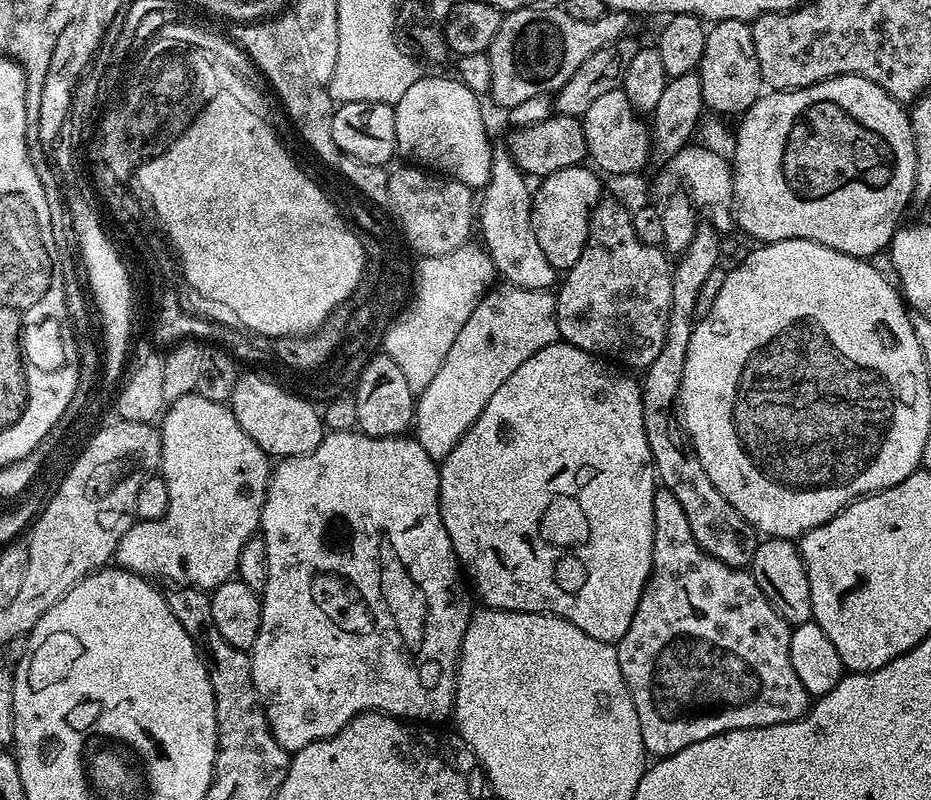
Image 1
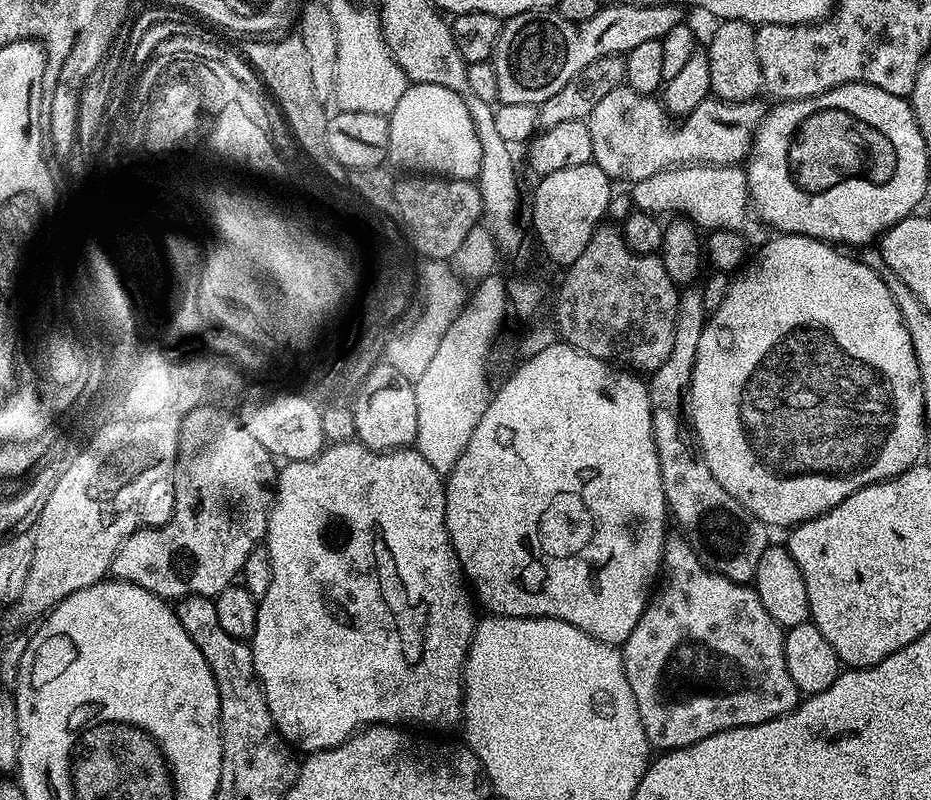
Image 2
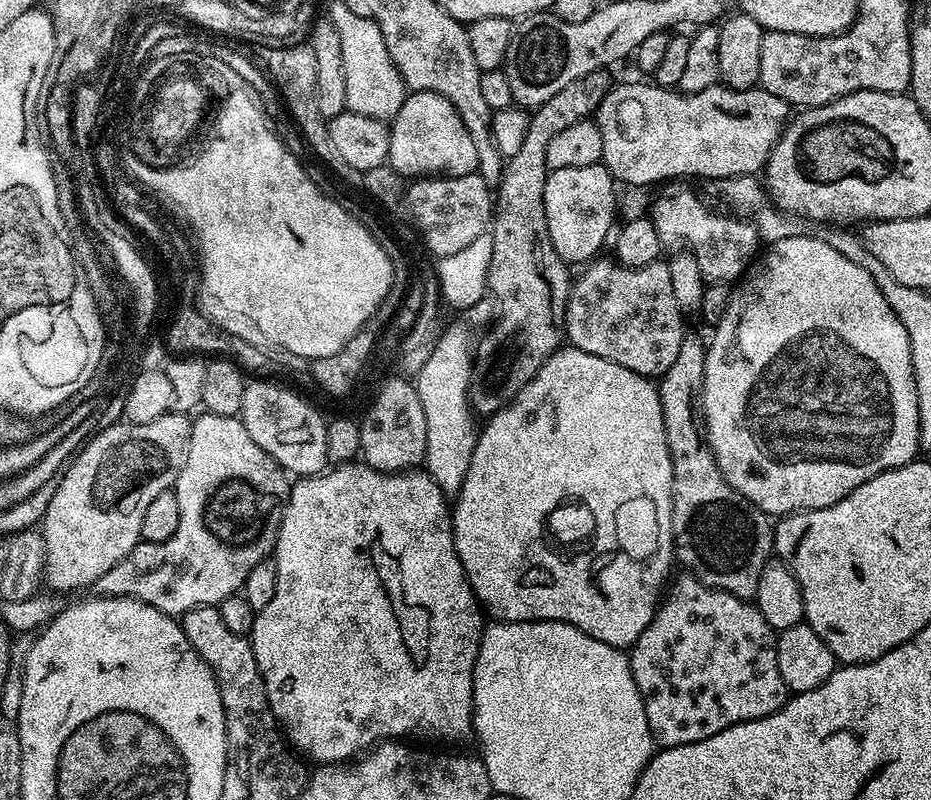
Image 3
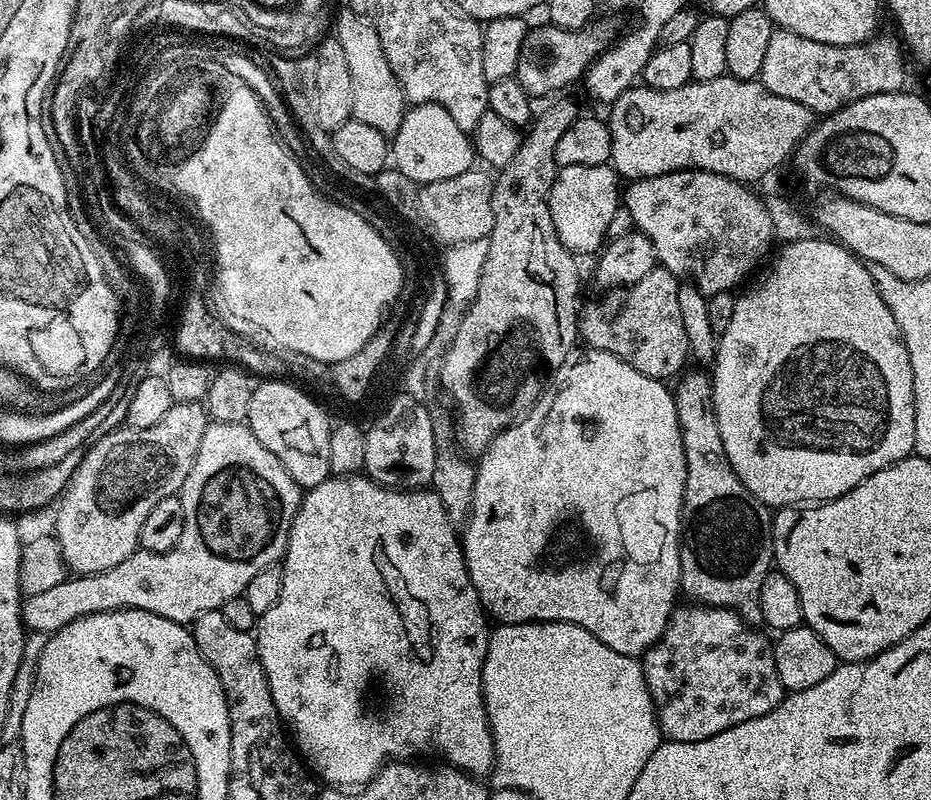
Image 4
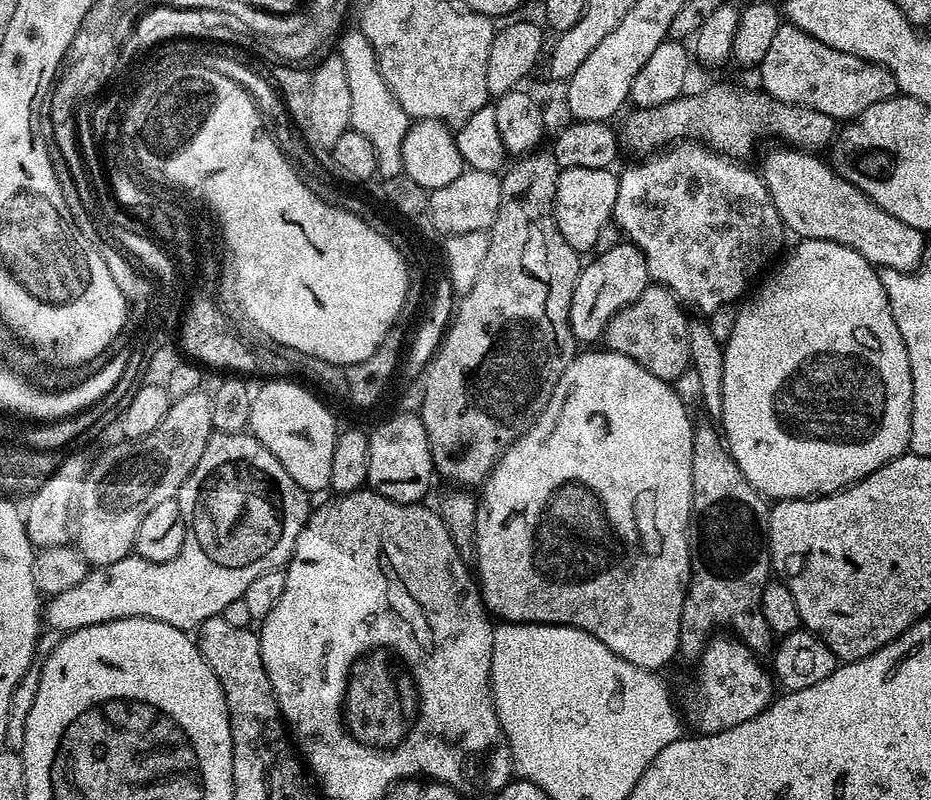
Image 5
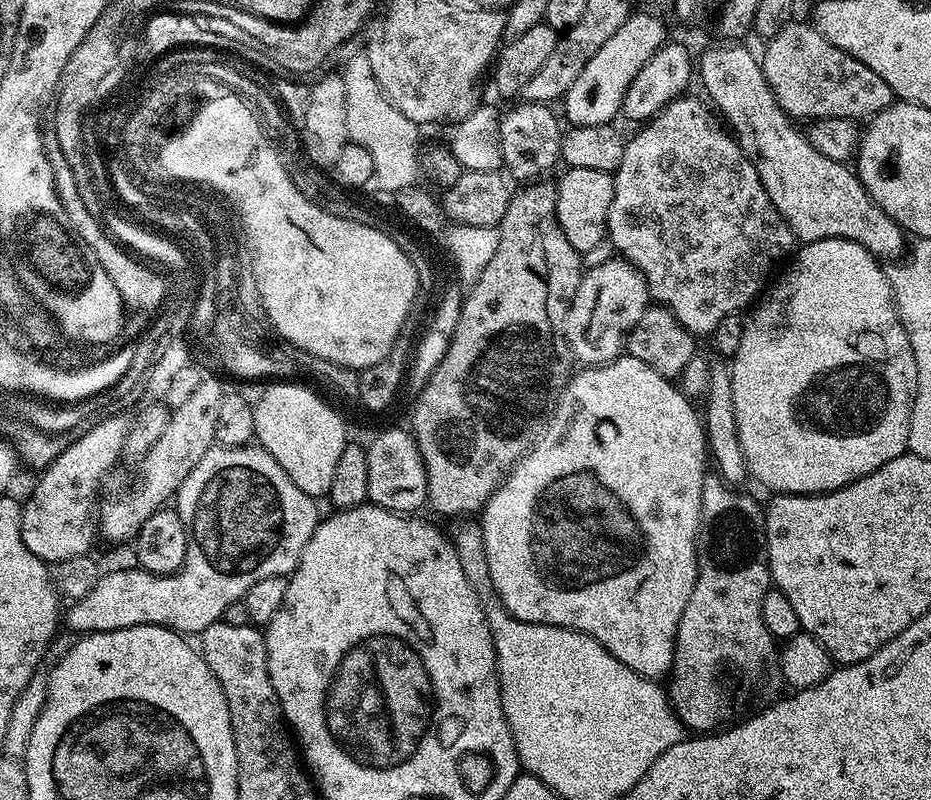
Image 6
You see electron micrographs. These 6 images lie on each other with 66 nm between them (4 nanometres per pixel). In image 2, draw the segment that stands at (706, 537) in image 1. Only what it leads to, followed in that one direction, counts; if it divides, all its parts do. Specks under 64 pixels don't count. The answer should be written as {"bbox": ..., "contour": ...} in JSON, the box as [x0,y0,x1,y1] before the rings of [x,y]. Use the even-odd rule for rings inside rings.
{"bbox":[647,286,769,585],"contour":[[[688,286],[679,293],[677,306],[677,322],[674,328],[674,344],[670,356],[658,368],[651,373],[647,381],[650,394],[650,416],[654,426],[654,440],[658,450],[658,460],[662,470],[662,490],[668,503],[668,511],[671,519],[678,527],[679,535],[683,536],[694,550],[697,558],[708,567],[711,572],[722,574],[730,578],[730,582],[751,585],[756,578],[758,561],[764,551],[769,548],[769,525],[764,524],[750,510],[746,510],[726,490],[722,490],[718,478],[710,474],[710,466],[706,466],[704,457],[700,455],[697,445],[694,443],[693,433],[686,423],[686,397],[688,388],[692,384],[695,362],[698,358],[698,342],[702,339],[702,330],[707,324],[710,313],[702,302],[702,292],[699,287]]]}

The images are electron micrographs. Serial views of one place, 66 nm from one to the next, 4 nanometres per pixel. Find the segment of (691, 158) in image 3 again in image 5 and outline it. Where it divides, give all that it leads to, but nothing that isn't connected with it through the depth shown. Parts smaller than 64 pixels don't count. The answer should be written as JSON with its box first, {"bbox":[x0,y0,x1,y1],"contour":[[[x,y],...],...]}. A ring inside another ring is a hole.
{"bbox":[622,84,838,161],"contour":[[[716,84],[713,88],[708,88],[705,92],[700,92],[697,96],[691,96],[691,94],[685,94],[677,98],[677,100],[671,100],[666,102],[662,106],[654,106],[653,108],[642,108],[639,106],[633,107],[632,113],[624,120],[624,132],[622,128],[622,144],[625,149],[628,148],[632,152],[644,152],[640,154],[655,154],[677,142],[699,142],[708,145],[709,148],[713,148],[716,152],[721,152],[723,156],[730,156],[734,160],[743,161],[744,156],[748,156],[756,148],[756,143],[759,140],[764,140],[767,136],[773,136],[776,142],[783,142],[785,145],[799,148],[806,152],[811,152],[813,154],[823,153],[823,148],[827,149],[829,145],[837,139],[838,136],[838,122],[834,118],[830,118],[826,114],[818,114],[818,110],[810,110],[809,108],[803,108],[802,106],[794,106],[793,104],[787,104],[786,102],[778,102],[773,96],[768,95],[767,92],[763,90],[755,90],[756,92],[751,92],[750,89],[744,88],[731,88],[728,84]]]}

